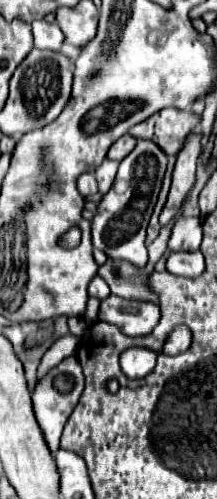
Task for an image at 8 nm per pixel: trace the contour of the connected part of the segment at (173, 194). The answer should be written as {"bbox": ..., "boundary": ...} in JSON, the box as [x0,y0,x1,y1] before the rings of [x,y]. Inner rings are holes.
{"bbox":[159,130,201,226],"boundary":[[[195,130],[187,138],[183,150],[177,156],[169,198],[167,198],[167,204],[165,204],[165,208],[161,210],[161,216],[159,216],[161,226],[167,226],[175,218],[175,214],[179,212],[183,202],[187,200],[187,194],[191,192],[191,188],[195,184],[199,154],[201,154],[201,130]]]}

